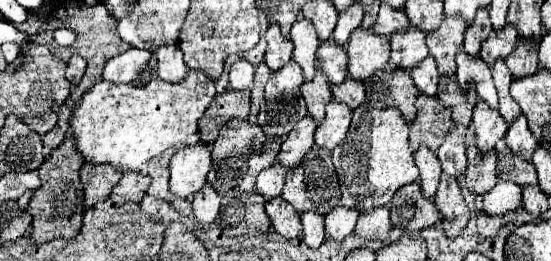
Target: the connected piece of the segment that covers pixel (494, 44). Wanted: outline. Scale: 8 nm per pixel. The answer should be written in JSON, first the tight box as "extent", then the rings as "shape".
{"extent":[480,24,518,66],"shape":[[[506,24],[502,30],[492,30],[488,34],[488,38],[482,42],[480,56],[492,66],[496,58],[502,58],[502,60],[508,58],[516,48],[516,42],[518,42],[518,30]]]}

